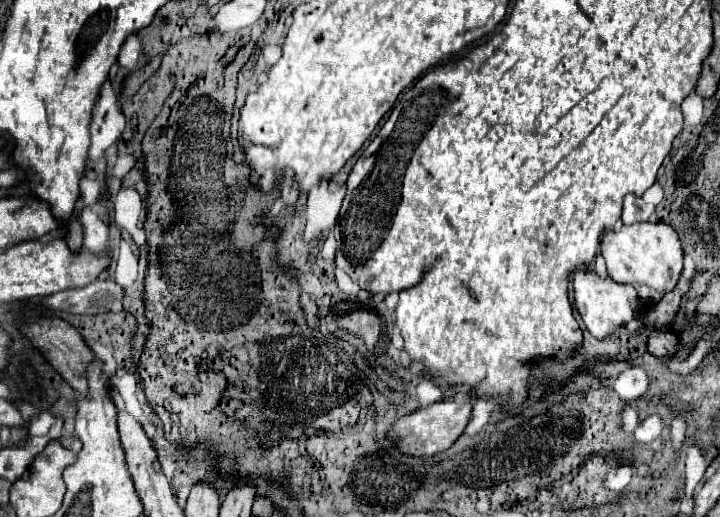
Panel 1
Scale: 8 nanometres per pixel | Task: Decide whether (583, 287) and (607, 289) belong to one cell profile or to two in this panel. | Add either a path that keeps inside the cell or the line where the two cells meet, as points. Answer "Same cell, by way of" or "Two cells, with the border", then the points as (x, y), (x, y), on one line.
Same cell, by way of (595, 287)

